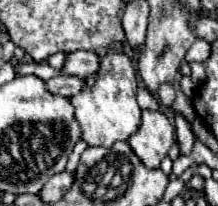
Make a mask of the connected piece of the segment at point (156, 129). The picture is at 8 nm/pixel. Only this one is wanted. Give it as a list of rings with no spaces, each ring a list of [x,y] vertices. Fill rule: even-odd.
[[[146,110],[146,112],[142,112],[142,124],[140,124],[138,132],[128,138],[128,144],[134,150],[134,154],[142,160],[144,166],[160,168],[160,162],[168,156],[168,150],[174,144],[174,126],[162,112],[148,112]]]

